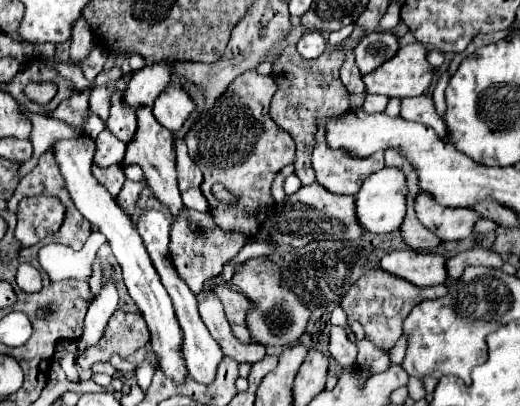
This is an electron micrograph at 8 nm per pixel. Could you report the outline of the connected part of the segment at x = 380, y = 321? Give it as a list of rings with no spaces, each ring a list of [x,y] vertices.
[[[373,268],[369,272],[365,272],[365,276],[361,276],[349,288],[349,292],[341,300],[341,306],[349,318],[357,320],[363,326],[365,338],[369,342],[373,342],[379,350],[387,352],[401,338],[401,324],[403,324],[405,316],[411,312],[411,308],[427,298],[441,298],[445,292],[447,292],[445,284],[421,288],[421,286],[413,286],[413,284],[405,282],[403,278],[397,278],[381,268]]]

